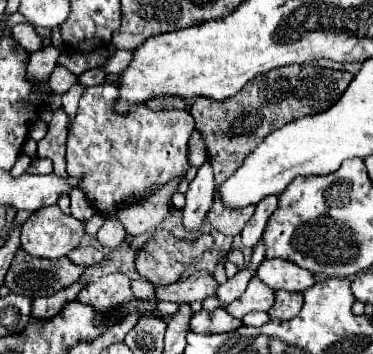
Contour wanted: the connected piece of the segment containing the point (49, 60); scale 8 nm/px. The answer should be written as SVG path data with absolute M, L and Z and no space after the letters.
M49 45L47 49L31 53L29 63L27 63L27 73L31 73L31 75L27 75L27 77L31 77L31 81L35 81L35 83L49 77L51 71L55 69L55 61L57 61L59 53L61 51L53 45Z

